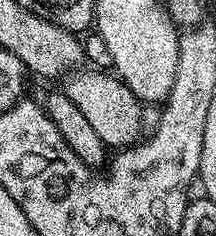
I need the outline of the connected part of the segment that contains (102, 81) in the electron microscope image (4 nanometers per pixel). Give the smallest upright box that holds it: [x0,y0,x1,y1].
[65,69,143,149]

